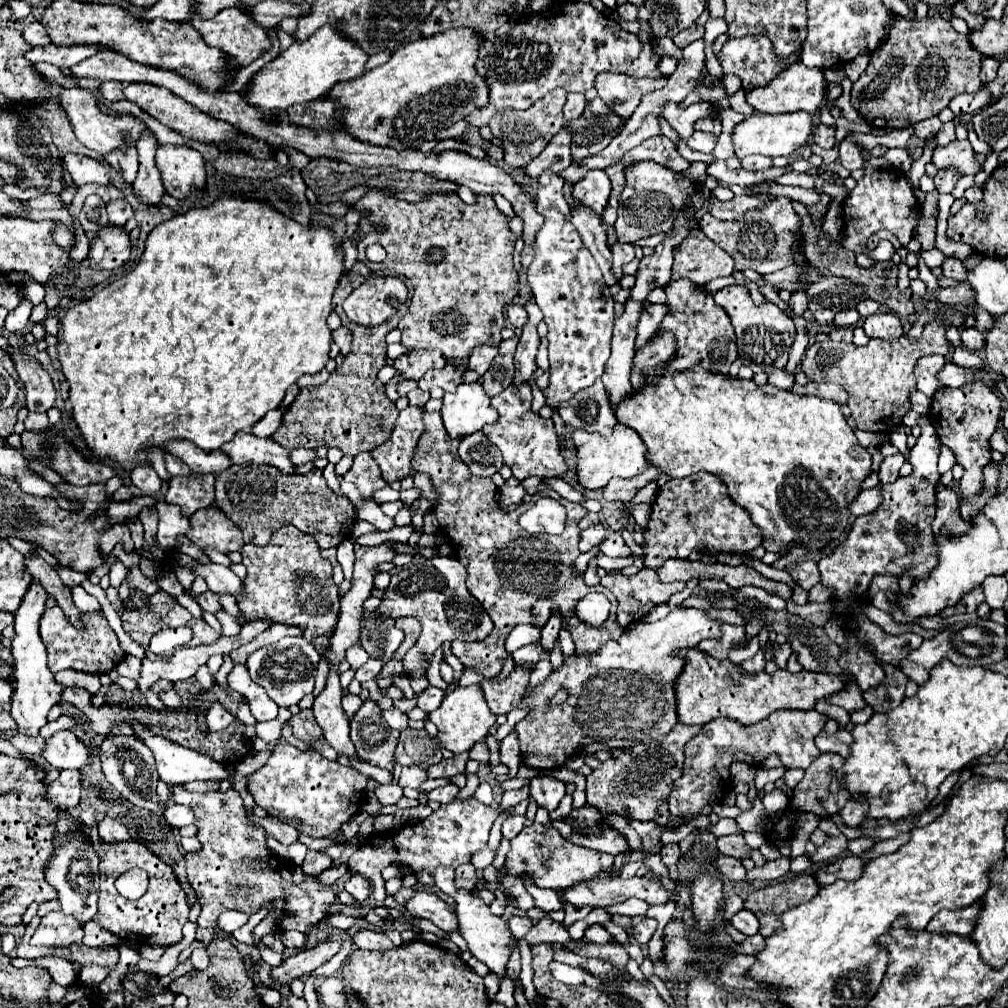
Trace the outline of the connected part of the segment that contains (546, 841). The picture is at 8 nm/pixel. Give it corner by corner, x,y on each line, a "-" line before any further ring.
533,824
529,828
523,828
513,840
511,840
511,850
505,856
505,868
509,876
523,878
529,876
535,886
539,888
569,888
573,884
579,884
583,880
589,880
597,876
599,870
611,868
613,866
613,856
595,852
583,846
575,846
559,836
557,830
549,828
543,830
541,824

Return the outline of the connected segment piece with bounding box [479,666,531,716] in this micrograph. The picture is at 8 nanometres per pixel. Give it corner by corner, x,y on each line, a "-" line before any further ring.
515,666
507,678
479,684
483,690
483,696
489,704
489,710
495,712
495,716
507,714
515,708
515,704
521,700
523,692
525,692
525,686
529,682
529,674
531,674
529,668

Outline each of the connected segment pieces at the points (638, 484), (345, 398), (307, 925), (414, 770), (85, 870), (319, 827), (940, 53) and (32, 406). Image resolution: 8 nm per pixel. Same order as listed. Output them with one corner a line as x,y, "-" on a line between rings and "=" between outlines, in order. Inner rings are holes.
649,466
643,474
635,478
613,478
609,484
603,488
603,498
605,500
617,500
617,502
629,502
635,498
635,494
647,486
649,482
655,482
661,476
661,470
655,466
=
357,262
355,268
341,280
341,284
337,286
337,290
333,294
335,312
341,316
343,326
347,326
353,332
351,352
345,356
343,364
331,372
329,380
323,386
301,390
301,394
295,398
295,402
283,414
281,426
275,430
275,434
271,438
287,450
293,450
299,446
301,448
319,448
321,444
327,444
327,446
335,446
335,448
343,450
347,456
357,456
359,452
373,450
373,448
385,444
385,440
391,436
391,430
393,430
393,424
399,416
399,410
387,398
385,384
379,382
377,372
387,362
385,336
389,334
389,330
397,328
397,322
403,314
397,314
397,316
389,318
385,324
371,328
371,326
361,326
361,324
351,322
341,308
343,300
357,286
361,286
369,276
371,276
371,272
367,270
367,266
-
367,416
379,418
381,424
367,424
365,422
=
173,786
173,800
177,804
181,802
181,804
193,808
195,826
199,828
197,838
209,840
209,844
205,842
205,848
199,854
185,856
187,880
193,886
197,900
201,904
201,914
197,920
197,924
201,928
215,928
219,914
225,910
239,910
239,912
245,912
247,916
251,916
253,912
257,912
261,908
263,902
273,902
277,906
277,910
273,910
269,914
275,920
277,930
285,930
289,926
289,930
311,932
317,922
325,920
325,914
333,906
333,900
335,900
333,888
319,884
319,880
315,876
309,876
303,884
293,886
291,884
291,870
287,866
281,866
279,860
269,852
269,848
265,844
263,828
257,826
255,822
247,822
247,812
243,808
243,800
233,788
227,792
187,792
183,786
=
403,766
401,774
399,774
399,786
401,788
419,788
423,782
427,780
427,772
421,766
=
67,810
61,812
55,836
55,854
49,860
45,876
49,884
59,892
61,910
71,914
79,924
93,920
97,914
97,892
99,892
99,856
93,852
89,840
81,832
83,824
77,822
=
281,740
267,764
249,776
249,792
253,794
255,804
265,808
271,816
295,824
301,834
321,838
338,830
360,811
367,778
369,776
359,774
349,766
323,758
315,750
301,752
=
931,16
923,20
897,18
889,30
889,38
881,48
871,52
869,66
859,76
859,80
853,82
851,106
859,112
859,116
865,118
867,124
873,124
875,128
909,128
921,120
937,116
943,108
949,106
953,96
963,92
977,92
983,86
983,82
979,80
981,58
983,56
969,46
967,36
959,34
949,20
=
5,346
5,352
11,356
17,376
25,386
28,411
47,412
55,402
55,388
47,370
43,370
43,366
23,348

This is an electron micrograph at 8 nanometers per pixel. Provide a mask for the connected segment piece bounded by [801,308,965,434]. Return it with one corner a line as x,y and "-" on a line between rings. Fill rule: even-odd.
947,308
943,318
933,320
923,328
923,336
917,342
911,342
907,336
903,336
895,342
869,340
865,346
833,342
833,340
815,342
813,346
807,348
801,368
811,382
831,382
831,384
839,384
841,388
847,390
851,416
855,418
855,424
859,430
889,434
901,424
901,418
911,410
911,392
915,390
913,368
915,368
917,360
923,356
929,356
929,354
947,356
949,340
945,336
945,330
949,326
961,328
963,324
965,324
965,312
-
921,340
923,340
923,346
919,344
-
807,364
869,364
869,368
837,368
837,366
809,368

